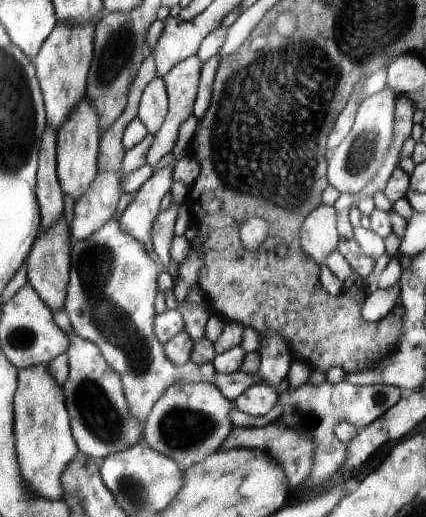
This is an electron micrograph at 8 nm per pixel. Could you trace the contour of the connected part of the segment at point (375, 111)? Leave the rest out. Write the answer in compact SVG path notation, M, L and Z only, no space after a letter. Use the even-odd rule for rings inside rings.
M382 89L363 99L358 107L354 124L348 136L338 145L327 164L327 181L339 194L356 194L378 173L390 141L392 141L392 127L394 125L394 112L396 95L392 89Z

